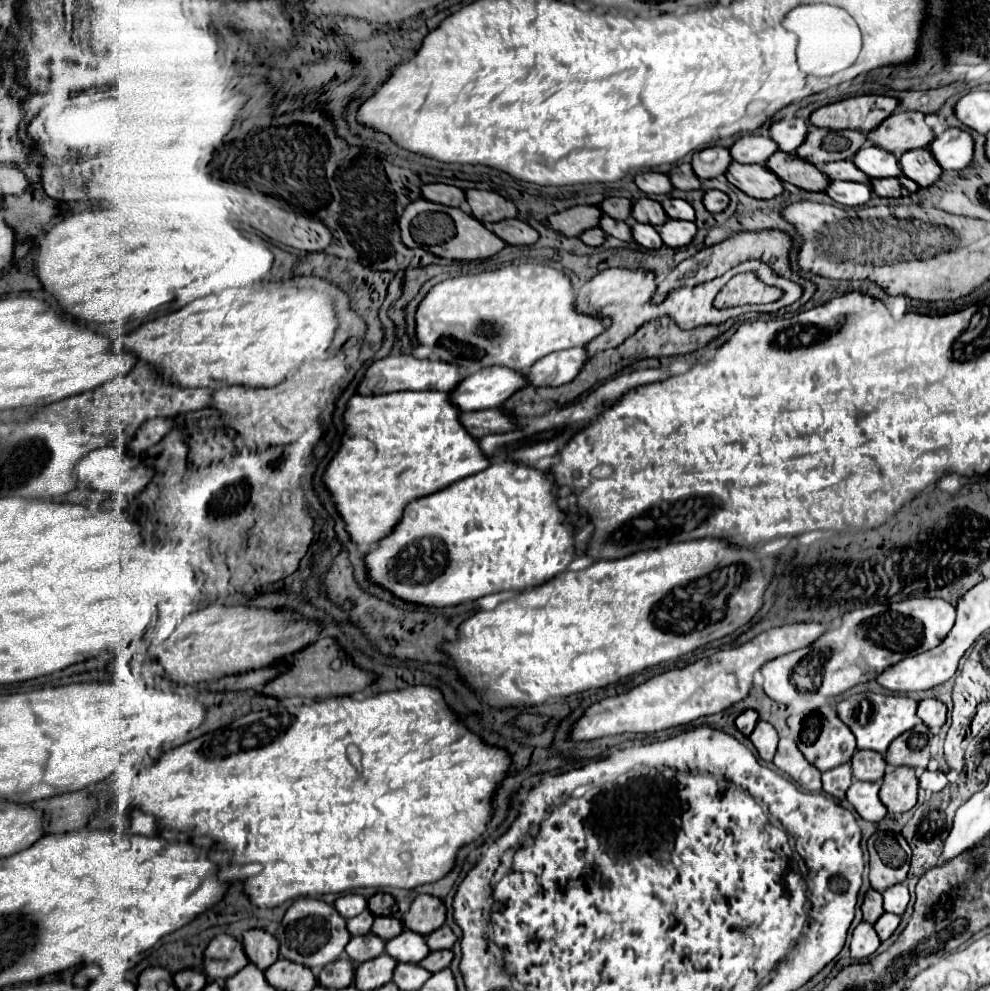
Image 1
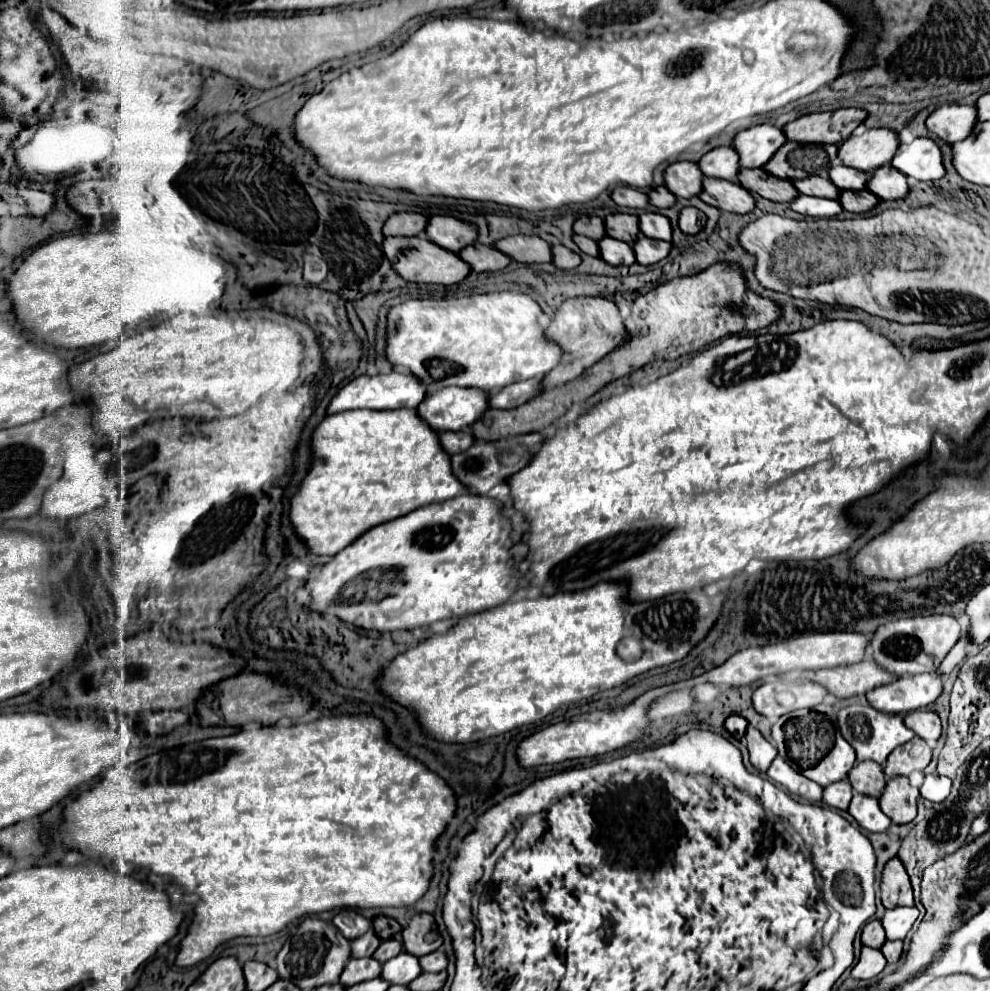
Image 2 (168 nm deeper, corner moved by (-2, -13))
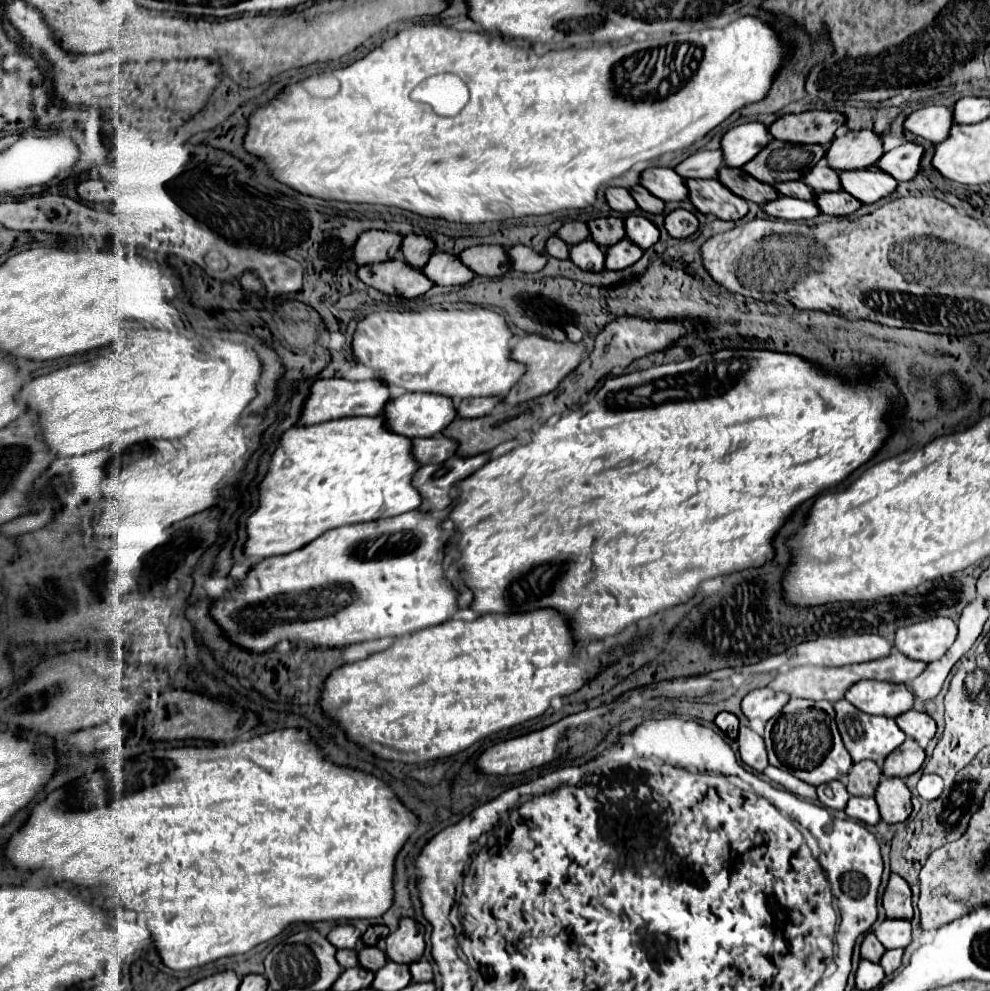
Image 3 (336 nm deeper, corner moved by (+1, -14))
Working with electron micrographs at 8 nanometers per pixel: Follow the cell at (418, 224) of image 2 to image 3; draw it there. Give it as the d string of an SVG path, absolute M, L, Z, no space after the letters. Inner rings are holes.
M368 230L360 234L360 238L356 240L352 250L352 260L356 262L356 266L370 266L394 260L400 256L400 242L402 236L394 232Z

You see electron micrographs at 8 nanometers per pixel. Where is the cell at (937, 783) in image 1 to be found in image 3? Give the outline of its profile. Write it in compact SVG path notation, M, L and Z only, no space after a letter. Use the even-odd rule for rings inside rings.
M924 774L918 782L918 794L922 796L925 801L936 800L944 790L944 782L940 776L934 774Z

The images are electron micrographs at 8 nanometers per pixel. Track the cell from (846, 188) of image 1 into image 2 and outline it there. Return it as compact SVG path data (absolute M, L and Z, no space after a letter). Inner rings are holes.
M799 195L799 199L791 201L791 207L797 213L811 215L811 217L837 217L843 213L843 205L833 199L823 199L823 197L809 197L809 195Z

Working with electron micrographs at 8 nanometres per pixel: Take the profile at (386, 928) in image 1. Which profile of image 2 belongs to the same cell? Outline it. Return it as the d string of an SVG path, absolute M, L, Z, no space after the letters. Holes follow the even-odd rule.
M385 939L385 941L381 941L381 945L379 945L377 951L373 953L373 957L375 957L377 961L385 963L385 961L389 961L391 957L395 957L401 949L403 949L403 945L401 945L397 939Z

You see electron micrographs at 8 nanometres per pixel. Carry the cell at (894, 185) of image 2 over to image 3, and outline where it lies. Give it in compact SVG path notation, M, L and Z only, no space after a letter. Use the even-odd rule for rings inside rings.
M868 166L864 170L840 172L840 186L844 192L852 194L862 204L872 204L894 192L896 180L880 170L878 166Z

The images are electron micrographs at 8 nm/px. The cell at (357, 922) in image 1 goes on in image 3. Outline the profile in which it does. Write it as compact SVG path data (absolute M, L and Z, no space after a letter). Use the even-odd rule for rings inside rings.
M338 950L336 952L336 960L342 968L354 968L358 966L358 958L356 958L356 950Z

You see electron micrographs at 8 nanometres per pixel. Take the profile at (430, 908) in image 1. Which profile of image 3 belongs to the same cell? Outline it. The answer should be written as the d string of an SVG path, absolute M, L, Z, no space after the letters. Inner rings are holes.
M402 918L398 930L386 938L386 956L398 964L412 964L424 952L424 928L414 918Z

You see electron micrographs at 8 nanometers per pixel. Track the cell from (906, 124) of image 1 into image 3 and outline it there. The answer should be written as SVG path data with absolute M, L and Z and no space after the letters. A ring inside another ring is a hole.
M850 130L828 144L824 158L832 170L860 170L876 164L882 154L878 134L872 130Z

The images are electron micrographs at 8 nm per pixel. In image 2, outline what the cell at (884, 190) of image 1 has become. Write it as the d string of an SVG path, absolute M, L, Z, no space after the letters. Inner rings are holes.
M843 191L839 201L843 201L843 209L851 213L865 213L881 203L881 199L871 191Z

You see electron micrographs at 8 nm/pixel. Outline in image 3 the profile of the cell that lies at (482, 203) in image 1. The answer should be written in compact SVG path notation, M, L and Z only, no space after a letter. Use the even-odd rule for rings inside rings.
M408 234L402 240L402 248L400 248L404 262L418 270L420 270L420 266L424 266L424 262L428 262L432 250L434 250L432 240L428 240L426 236L412 236L412 234Z

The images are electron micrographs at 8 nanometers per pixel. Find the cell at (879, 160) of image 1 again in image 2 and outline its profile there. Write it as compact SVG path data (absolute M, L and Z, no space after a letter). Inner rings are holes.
M835 163L829 171L829 179L835 181L835 185L839 185L839 189L867 189L867 183L871 179L869 173L865 171L859 171L859 169L853 169L853 167L847 167L843 163Z

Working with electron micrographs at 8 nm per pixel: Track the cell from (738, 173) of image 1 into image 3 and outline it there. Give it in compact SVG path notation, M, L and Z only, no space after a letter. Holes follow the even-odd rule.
M686 180L688 198L702 214L712 214L720 220L740 220L748 212L748 204L744 198L732 194L720 180Z

